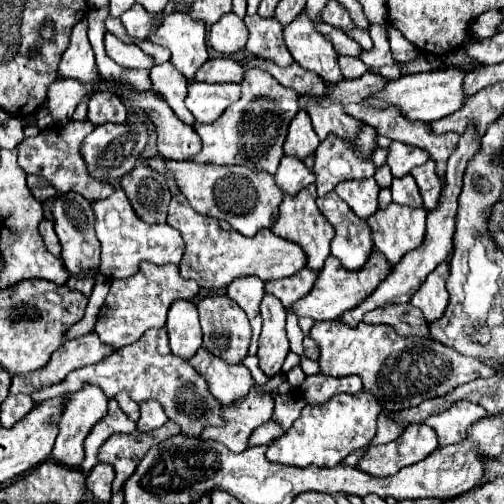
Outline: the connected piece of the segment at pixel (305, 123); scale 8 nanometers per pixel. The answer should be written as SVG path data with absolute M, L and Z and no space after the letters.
M298 110L298 114L292 118L292 122L288 126L288 136L284 142L284 154L304 160L308 154L312 154L318 148L318 144L320 144L320 138L312 130L308 112Z

